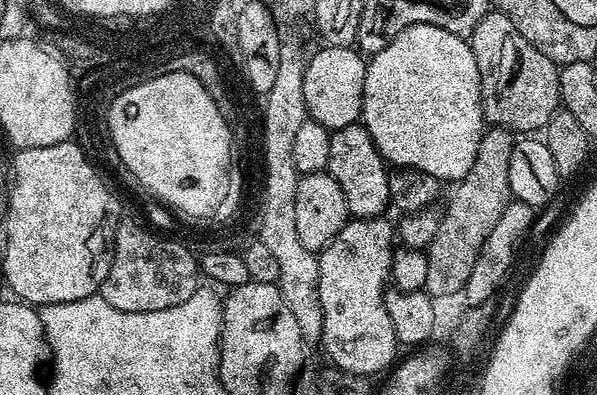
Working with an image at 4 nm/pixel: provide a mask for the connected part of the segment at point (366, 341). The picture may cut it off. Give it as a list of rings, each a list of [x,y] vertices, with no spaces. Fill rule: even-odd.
[[[384,217],[349,218],[335,241],[318,255],[318,297],[322,301],[324,351],[341,371],[361,377],[387,372],[397,358],[394,325],[390,325],[390,313],[386,313],[384,304],[394,250],[394,227],[386,220]]]

